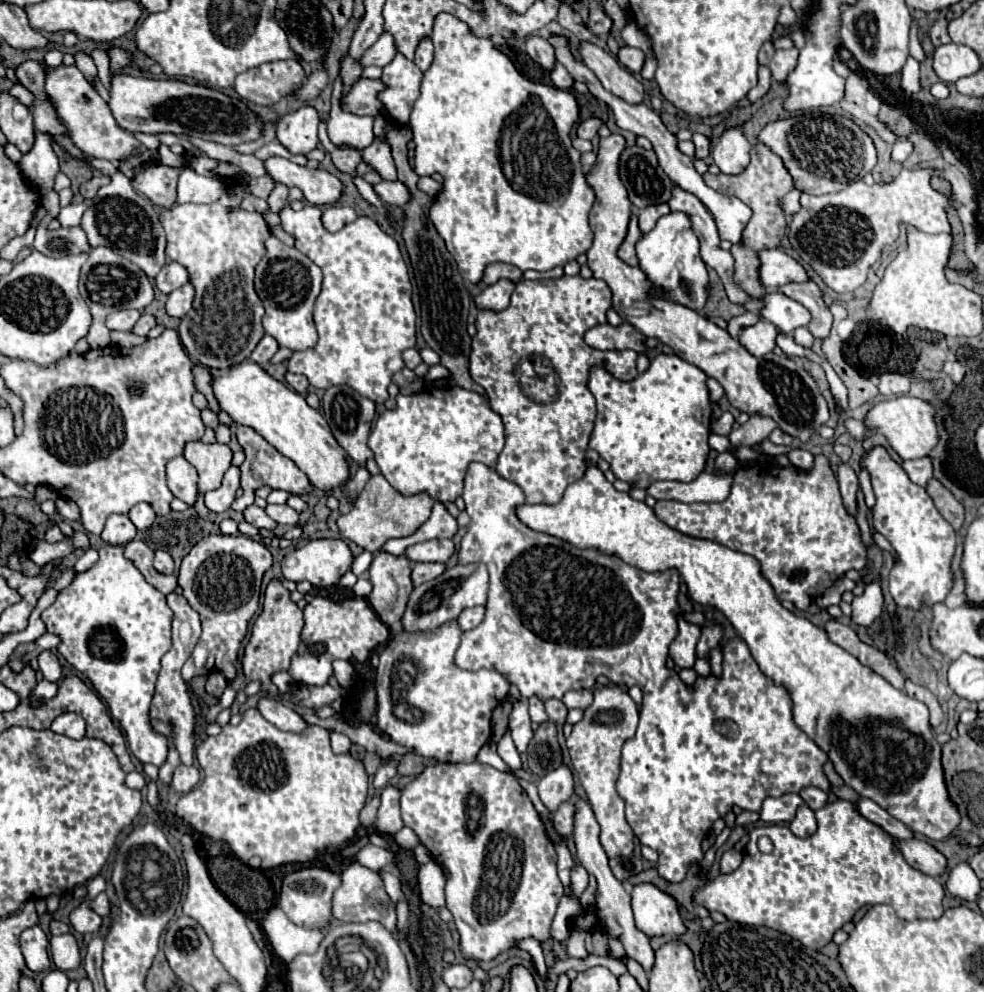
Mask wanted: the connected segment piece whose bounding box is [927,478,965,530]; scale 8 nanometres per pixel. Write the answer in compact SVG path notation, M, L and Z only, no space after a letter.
M931 480L927 484L927 492L931 494L937 510L941 512L941 516L955 528L959 530L963 526L965 520L965 506L939 482L939 480Z

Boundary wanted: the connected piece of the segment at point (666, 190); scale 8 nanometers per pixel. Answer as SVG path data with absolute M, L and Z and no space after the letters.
M627 146L619 158L619 178L637 208L661 204L671 198L671 180L659 168L653 150Z

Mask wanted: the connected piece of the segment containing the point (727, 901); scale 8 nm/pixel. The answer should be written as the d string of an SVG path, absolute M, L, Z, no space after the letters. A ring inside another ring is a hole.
M835 800L821 810L815 812L819 828L813 836L797 838L787 826L761 826L753 828L749 834L749 844L745 846L743 862L731 874L717 876L709 886L695 894L695 904L705 906L707 910L719 910L729 920L749 926L767 926L797 938L803 946L821 950L825 944L833 940L833 934L843 928L845 922L853 918L853 914L865 904L889 904L895 908L897 916L903 920L915 918L939 918L943 914L943 886L931 878L911 868L901 850L893 846L893 838L881 830L881 826L873 826L867 818L857 814L857 808L849 800ZM761 836L769 836L773 842L771 854L761 854L757 848L757 840Z

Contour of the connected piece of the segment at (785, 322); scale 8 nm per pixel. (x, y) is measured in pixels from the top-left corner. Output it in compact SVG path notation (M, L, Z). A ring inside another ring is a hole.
M781 292L765 294L765 308L761 310L761 316L785 334L791 334L791 330L809 324L809 310Z

